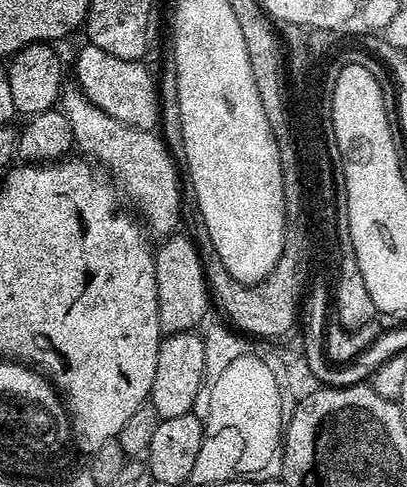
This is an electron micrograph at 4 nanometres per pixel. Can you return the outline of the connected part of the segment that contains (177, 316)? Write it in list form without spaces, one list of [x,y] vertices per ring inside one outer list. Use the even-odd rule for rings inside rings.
[[[174,233],[165,237],[156,248],[154,275],[157,279],[157,303],[159,304],[159,328],[164,334],[189,333],[204,324],[203,316],[210,304],[210,290],[199,257],[198,246],[190,236]]]

